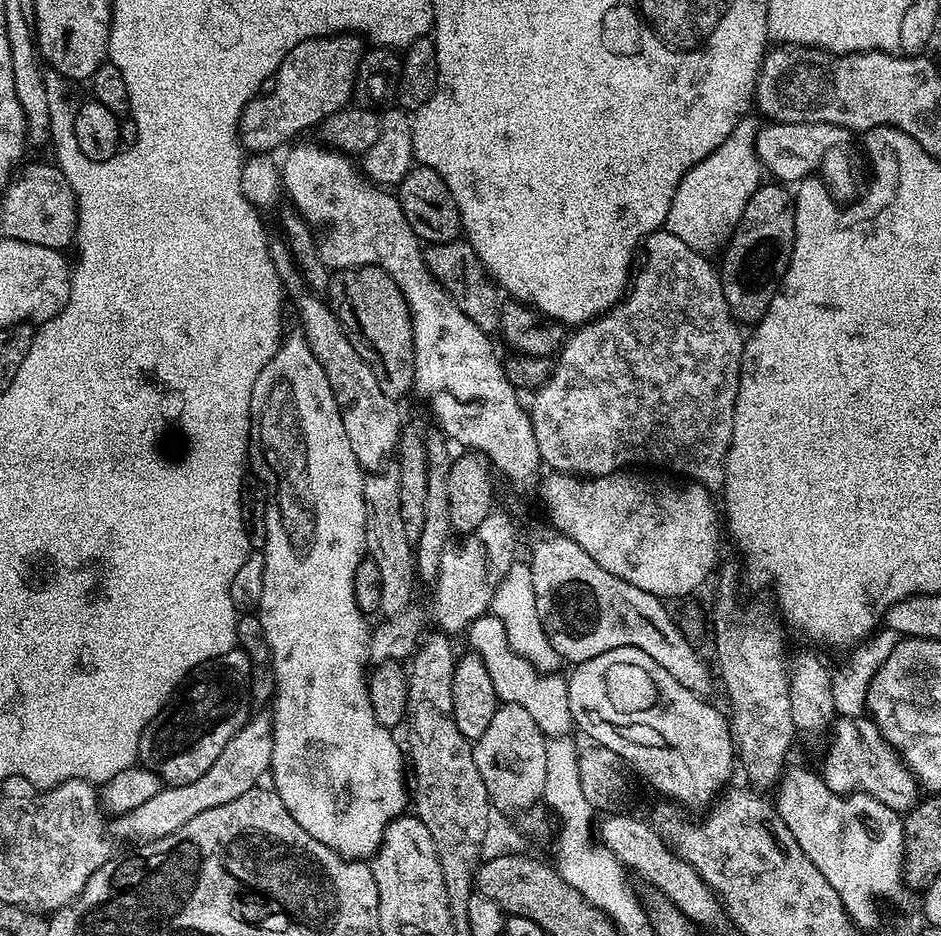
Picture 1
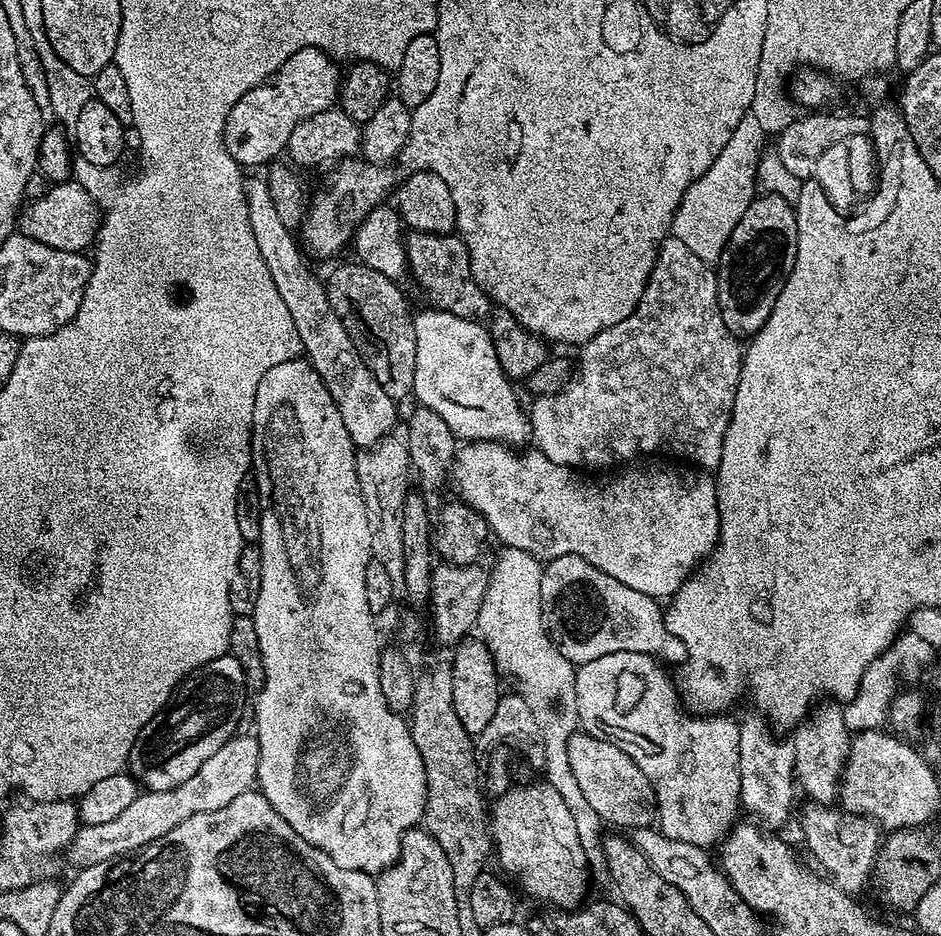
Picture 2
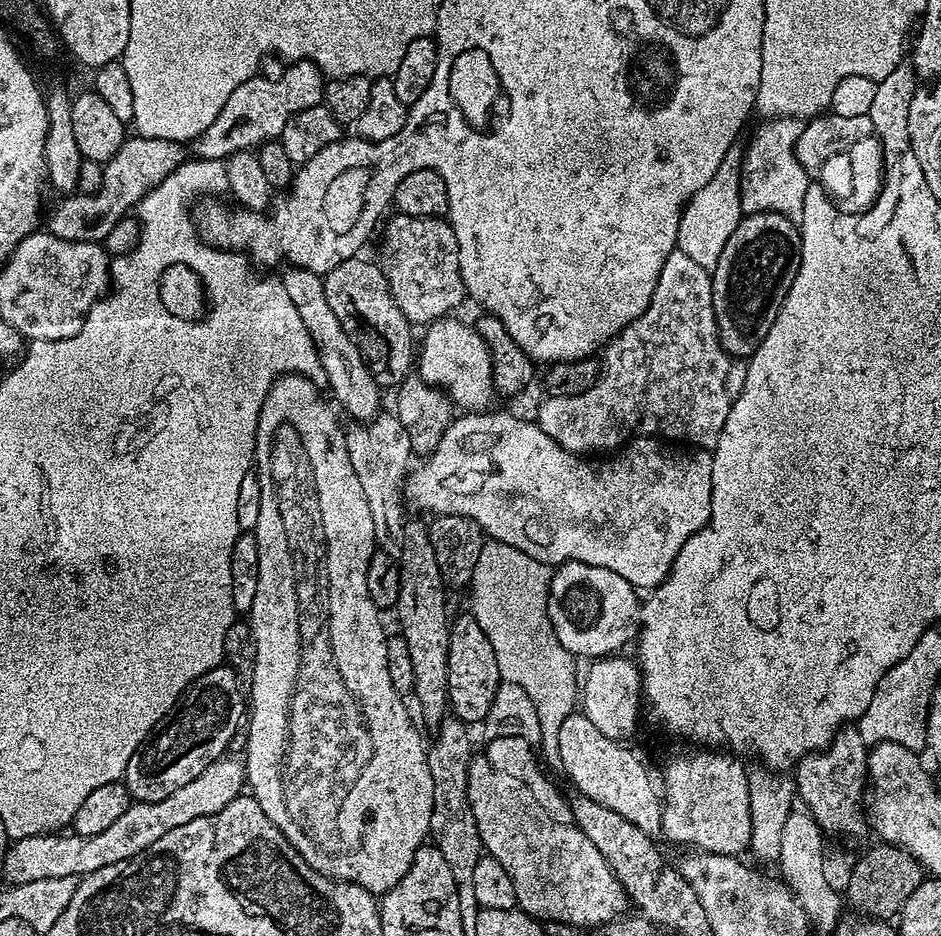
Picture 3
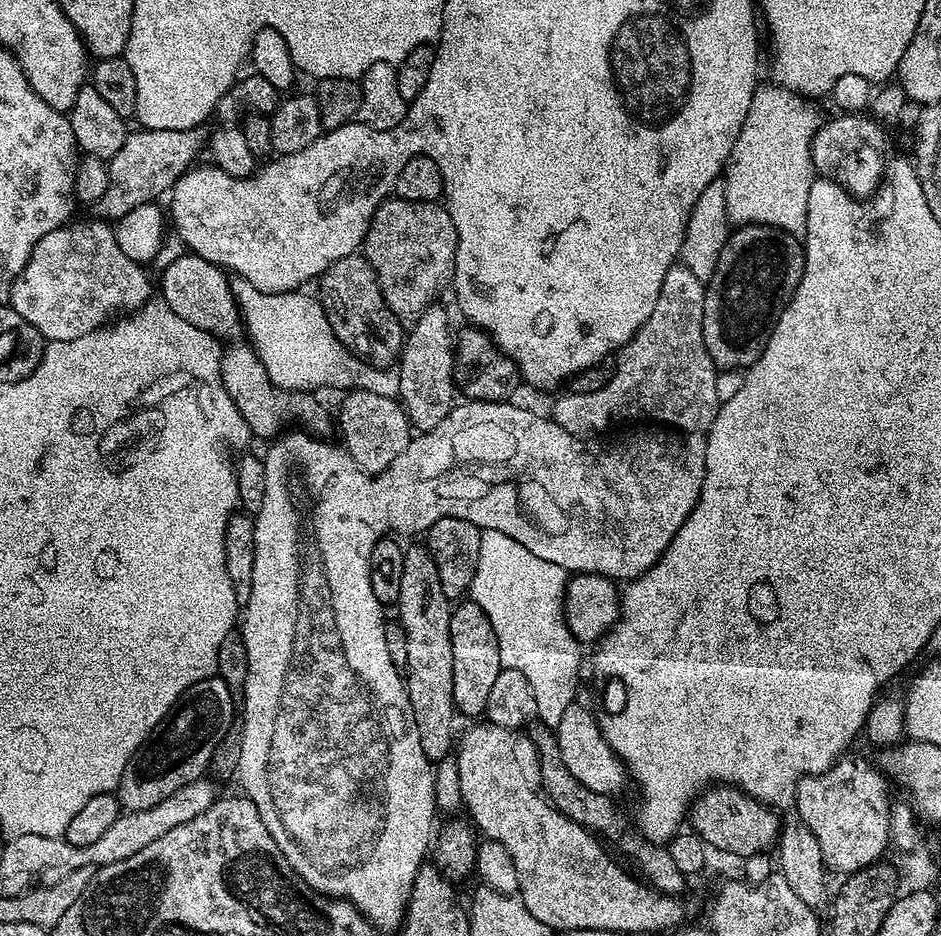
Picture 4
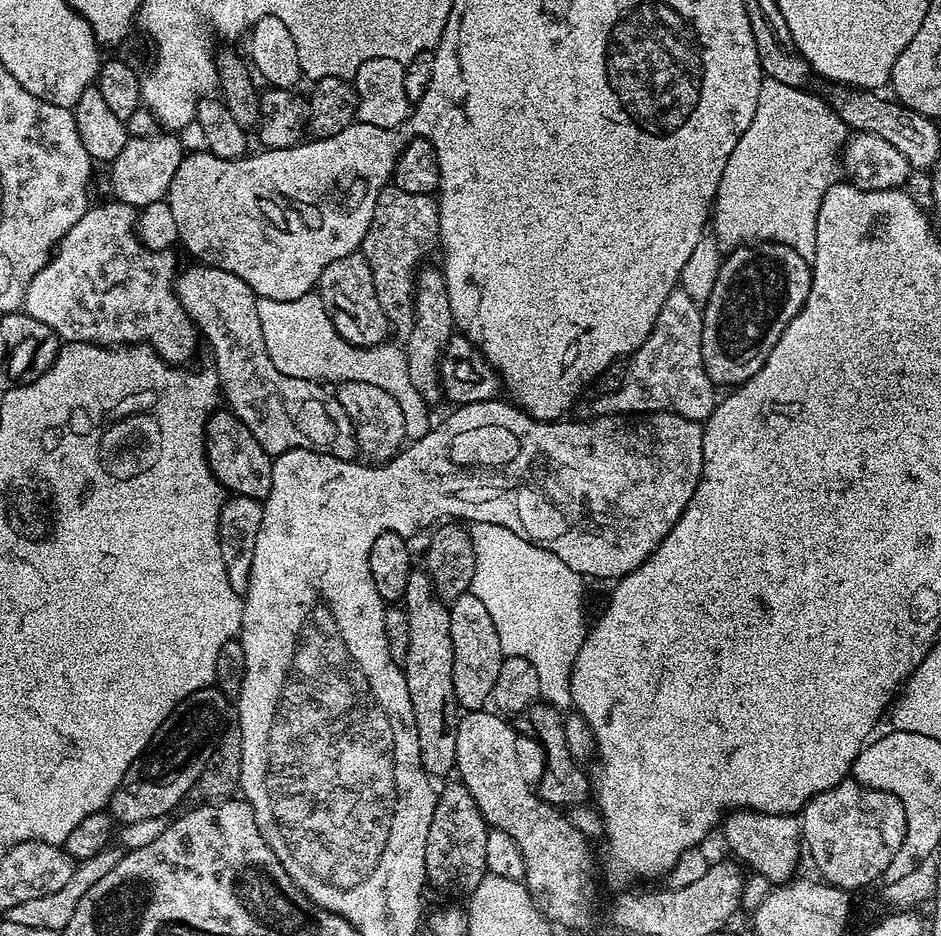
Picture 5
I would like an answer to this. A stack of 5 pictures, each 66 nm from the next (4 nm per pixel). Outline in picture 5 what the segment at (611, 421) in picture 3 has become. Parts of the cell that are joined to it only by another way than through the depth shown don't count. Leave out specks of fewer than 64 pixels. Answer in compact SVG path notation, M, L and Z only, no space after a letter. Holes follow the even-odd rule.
M678 286L666 298L646 342L627 361L624 381L614 391L599 397L595 411L600 414L673 412L687 420L707 420L716 409L718 395L702 362L703 321L701 305Z

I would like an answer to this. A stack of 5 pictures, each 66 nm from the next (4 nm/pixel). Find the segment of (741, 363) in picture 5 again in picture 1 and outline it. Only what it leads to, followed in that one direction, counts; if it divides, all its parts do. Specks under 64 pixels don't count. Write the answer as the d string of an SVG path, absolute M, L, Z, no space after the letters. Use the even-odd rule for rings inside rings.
M780 182L761 183L722 248L724 261L718 264L722 294L726 294L732 317L744 326L754 326L764 317L792 257L796 202L793 193L784 188L787 187Z

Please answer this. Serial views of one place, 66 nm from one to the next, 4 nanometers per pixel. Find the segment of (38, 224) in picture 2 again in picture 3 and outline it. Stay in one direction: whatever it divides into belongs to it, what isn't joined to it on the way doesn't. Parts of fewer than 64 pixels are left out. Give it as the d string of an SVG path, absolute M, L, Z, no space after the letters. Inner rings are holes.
M139 134L125 139L124 145L110 158L106 165L108 173L104 176L104 185L97 196L80 196L68 194L56 204L52 217L47 217L47 231L67 240L103 241L116 228L116 223L127 212L135 209L140 199L150 190L154 190L174 169L183 164L186 153L183 152L181 141L166 140L163 136L142 136Z

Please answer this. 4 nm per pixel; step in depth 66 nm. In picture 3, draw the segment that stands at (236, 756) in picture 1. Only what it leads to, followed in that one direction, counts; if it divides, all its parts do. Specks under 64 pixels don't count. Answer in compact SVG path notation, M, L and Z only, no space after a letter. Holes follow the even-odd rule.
M225 754L210 762L210 766L206 766L206 770L202 770L202 774L194 778L194 782L186 782L186 786L174 790L170 798L162 798L162 802L133 802L126 814L116 819L107 830L102 830L102 834L45 834L12 840L8 851L2 856L4 876L8 879L5 881L13 885L34 882L38 878L89 876L94 870L102 870L102 866L114 866L114 862L122 862L142 854L146 846L154 846L154 842L170 834L174 826L186 826L186 822L194 822L194 818L206 818L206 814L218 814L222 806L234 802L234 798L241 795L245 788L245 761L235 760L232 754Z

